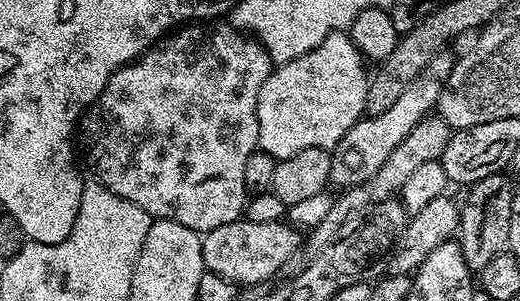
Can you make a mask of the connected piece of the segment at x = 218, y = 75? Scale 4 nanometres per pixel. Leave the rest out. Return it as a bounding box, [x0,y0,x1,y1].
[78,20,274,235]

